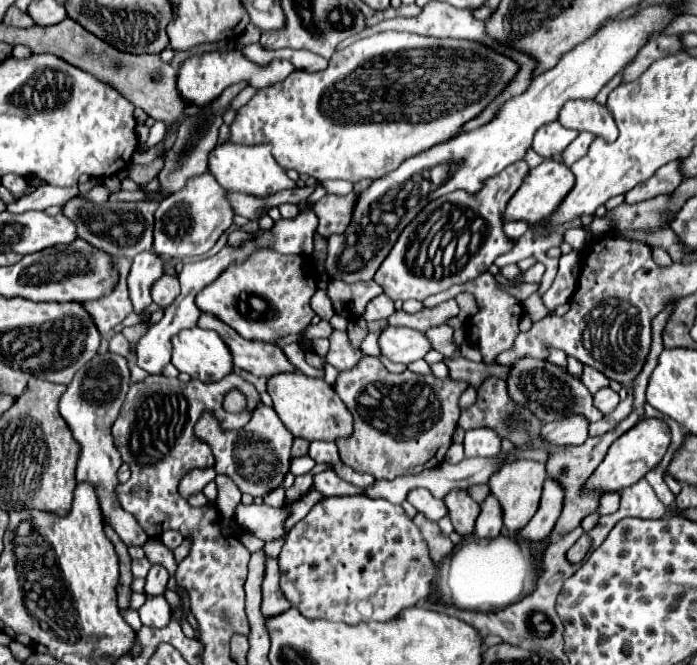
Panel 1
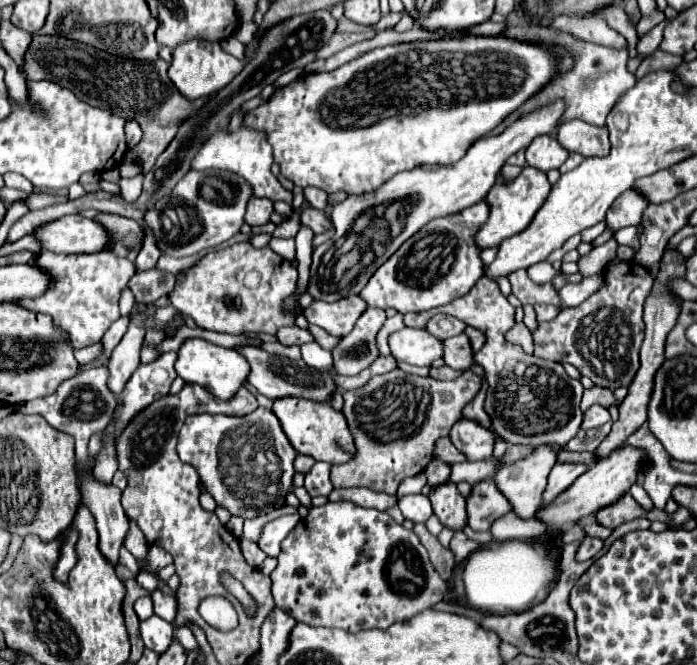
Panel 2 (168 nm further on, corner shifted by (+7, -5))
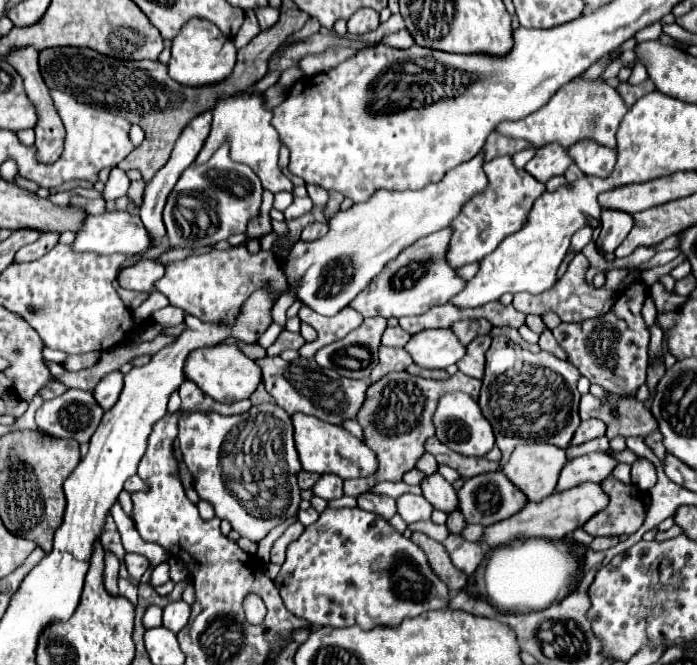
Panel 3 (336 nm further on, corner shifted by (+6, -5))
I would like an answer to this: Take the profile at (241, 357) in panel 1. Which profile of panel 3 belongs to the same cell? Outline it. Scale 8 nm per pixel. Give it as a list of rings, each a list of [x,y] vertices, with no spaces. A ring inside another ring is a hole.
[[[281,356],[275,358],[257,358],[255,364],[263,372],[263,384],[267,392],[275,398],[275,402],[287,410],[289,414],[303,412],[317,416],[331,424],[341,424],[345,418],[355,418],[363,398],[365,390],[369,388],[369,380],[351,380],[345,376],[339,376],[335,370],[321,368],[313,358],[297,358],[297,360],[283,360]]]

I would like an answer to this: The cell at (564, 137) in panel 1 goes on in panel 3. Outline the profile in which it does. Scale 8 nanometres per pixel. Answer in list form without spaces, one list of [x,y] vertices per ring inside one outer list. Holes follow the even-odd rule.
[[[545,144],[535,150],[535,156],[527,162],[525,170],[539,182],[547,182],[551,176],[563,174],[571,162],[571,156],[561,144]]]

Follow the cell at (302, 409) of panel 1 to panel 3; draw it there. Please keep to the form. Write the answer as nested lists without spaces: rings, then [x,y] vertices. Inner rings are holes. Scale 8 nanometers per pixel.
[[[295,412],[295,416],[291,416],[291,420],[293,420],[293,428],[295,428],[295,446],[297,446],[303,470],[317,472],[317,474],[331,472],[343,480],[369,476],[377,470],[377,458],[371,452],[371,448],[367,448],[365,442],[361,442],[359,438],[349,434],[343,426],[327,424],[315,416],[307,416],[301,412]]]

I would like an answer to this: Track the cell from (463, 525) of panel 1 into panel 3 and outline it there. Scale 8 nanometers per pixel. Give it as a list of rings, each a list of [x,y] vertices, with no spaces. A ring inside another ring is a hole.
[[[431,474],[421,482],[423,488],[423,496],[431,502],[431,506],[435,510],[441,510],[445,514],[451,514],[457,510],[459,500],[457,500],[457,492],[453,490],[453,486],[441,476],[441,474]]]

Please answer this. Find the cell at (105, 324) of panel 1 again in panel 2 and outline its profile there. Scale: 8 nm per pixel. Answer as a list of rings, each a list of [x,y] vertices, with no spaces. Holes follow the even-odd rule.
[[[42,250],[30,264],[48,274],[48,290],[34,299],[16,300],[16,304],[40,314],[52,316],[56,328],[64,334],[64,342],[74,350],[100,342],[112,322],[120,318],[118,300],[136,272],[134,262],[116,256],[114,252],[96,254],[54,254]]]

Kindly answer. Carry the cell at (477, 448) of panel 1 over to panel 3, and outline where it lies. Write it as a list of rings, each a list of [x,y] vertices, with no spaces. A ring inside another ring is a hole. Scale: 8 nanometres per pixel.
[[[451,392],[441,396],[435,412],[435,428],[437,428],[437,438],[463,456],[485,456],[495,446],[491,424],[481,414],[479,404],[463,392]]]

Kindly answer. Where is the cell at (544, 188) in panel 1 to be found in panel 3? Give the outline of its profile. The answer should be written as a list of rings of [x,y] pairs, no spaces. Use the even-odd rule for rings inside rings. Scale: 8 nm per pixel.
[[[509,156],[493,158],[485,162],[483,168],[487,172],[489,186],[485,188],[485,192],[473,196],[463,206],[461,214],[451,222],[455,232],[449,244],[447,260],[453,268],[483,260],[483,256],[491,254],[503,238],[523,228],[523,224],[527,222],[527,212],[533,208],[535,200],[545,192],[545,184],[539,184],[539,180],[535,180],[529,172],[517,170]]]

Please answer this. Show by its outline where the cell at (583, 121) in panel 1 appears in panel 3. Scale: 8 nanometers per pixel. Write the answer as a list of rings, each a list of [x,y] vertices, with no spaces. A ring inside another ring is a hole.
[[[591,138],[575,142],[569,148],[569,156],[585,174],[591,176],[607,176],[615,166],[615,150],[595,144]]]

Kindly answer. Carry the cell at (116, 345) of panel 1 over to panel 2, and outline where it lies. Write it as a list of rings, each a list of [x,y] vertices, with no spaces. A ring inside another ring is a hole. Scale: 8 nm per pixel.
[[[100,344],[86,346],[86,348],[82,348],[82,350],[76,350],[76,352],[74,352],[74,358],[78,360],[78,364],[88,364],[88,362],[92,362],[92,360],[100,354],[100,350],[102,350]]]

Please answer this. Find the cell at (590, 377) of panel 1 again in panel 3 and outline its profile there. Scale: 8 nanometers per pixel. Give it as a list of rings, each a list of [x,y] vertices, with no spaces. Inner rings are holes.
[[[593,394],[581,396],[579,406],[581,420],[587,418],[599,418],[607,424],[607,436],[609,440],[617,434],[629,438],[629,436],[647,436],[653,430],[657,430],[657,422],[651,416],[649,408],[631,398],[631,400],[619,400],[619,396],[607,396],[607,402],[601,402]]]

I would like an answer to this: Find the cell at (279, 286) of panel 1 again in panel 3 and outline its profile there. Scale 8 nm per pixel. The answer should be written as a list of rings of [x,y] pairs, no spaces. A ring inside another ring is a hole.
[[[245,248],[231,250],[211,250],[205,254],[189,256],[179,262],[167,264],[165,276],[155,284],[169,302],[191,316],[197,316],[201,322],[215,324],[233,324],[245,304],[245,300],[255,290],[283,292],[287,288],[287,278],[283,276],[281,262],[273,252],[251,254]]]

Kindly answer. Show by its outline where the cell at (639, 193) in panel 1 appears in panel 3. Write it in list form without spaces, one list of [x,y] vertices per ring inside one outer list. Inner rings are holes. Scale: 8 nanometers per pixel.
[[[603,210],[601,212],[601,234],[597,238],[597,246],[605,252],[613,252],[631,232],[633,216],[619,210]]]

